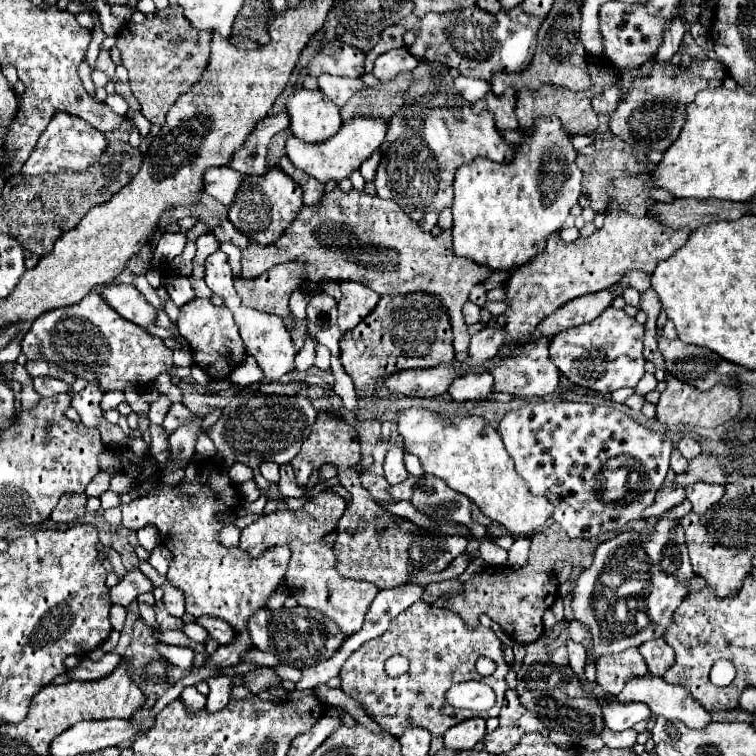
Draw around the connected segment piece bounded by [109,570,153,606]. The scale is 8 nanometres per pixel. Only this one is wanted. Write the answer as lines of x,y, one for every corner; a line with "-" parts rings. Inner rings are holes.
135,570
135,572
127,572
125,578
109,590
109,596
113,604
129,606
143,592
153,592
153,584
147,576
143,576
143,572

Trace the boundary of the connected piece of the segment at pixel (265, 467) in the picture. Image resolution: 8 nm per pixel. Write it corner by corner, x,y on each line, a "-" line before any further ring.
263,462
261,464
261,474
263,474
265,480
279,482
279,464
275,464
275,462

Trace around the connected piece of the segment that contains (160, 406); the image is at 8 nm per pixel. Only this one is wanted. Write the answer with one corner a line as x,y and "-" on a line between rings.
159,396
159,400
151,404
151,410
149,410
149,422
159,426
159,424
163,422
163,418
165,418
169,406
171,406
171,400
169,400
167,396

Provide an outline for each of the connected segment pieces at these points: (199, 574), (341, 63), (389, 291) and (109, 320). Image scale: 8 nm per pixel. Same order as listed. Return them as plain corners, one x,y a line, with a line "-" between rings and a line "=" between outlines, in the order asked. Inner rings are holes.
209,462
203,464
199,472
201,474
195,478
193,484
163,486
161,482
157,482
153,484
149,494
139,496
133,502
121,506
123,512
121,524
127,530
139,530
147,524
155,524
159,528
161,542
173,552
173,562
169,566
167,578
173,586
183,590
185,610
195,618
203,614
219,616
221,620
231,624
233,630
237,632
233,642
227,648
217,648
205,666
193,668
185,678
169,686
167,694
151,708
151,716
157,716
167,702
177,700
185,686
195,686
197,682
217,674
217,670
213,670
213,664
221,668
229,668
229,666
237,666
243,660
245,652
253,648
247,622
255,612
267,608
269,596
277,590
277,586
285,578
285,570
291,556
289,546
277,546
277,550
265,550
261,558
249,558
249,554
245,554
239,548
221,546
217,536
225,524
221,522
219,514
237,510
241,498
237,496
237,490
231,484
231,480
223,476
213,464
=
333,42
321,48
321,52
309,64
311,76
331,74
345,78
361,78
365,74
365,54
353,46
=
335,188
319,200
315,206
303,206
299,210
299,216
295,222
289,226
289,230
273,244
273,246
259,246
257,242
249,244
249,250
243,250
243,272
241,276
247,280
257,278
271,270
277,264
283,262
301,262
305,266
305,278
309,282
323,282
323,280
333,280
333,282
343,282
343,280
355,280
365,286
371,286
373,292
379,296
405,296
411,292
427,292
435,298
441,300
453,328
453,346
457,352
467,352
469,350
469,332
465,318
461,314
461,306
467,302
469,290
487,278
491,272
485,270
485,266
477,266
469,258
457,258
451,252
451,230
443,230
437,238
431,236
429,232
423,232
419,224
401,208
397,202
383,200
379,196
369,196
367,192
343,192
341,188
=
89,292
75,306
57,308
39,316
25,334
21,346
27,360
43,358
77,378
97,382
103,392
125,392
129,384
143,388
155,382
159,374
173,368
173,352
163,344
163,340
131,322
125,322
125,318
121,318
97,292

